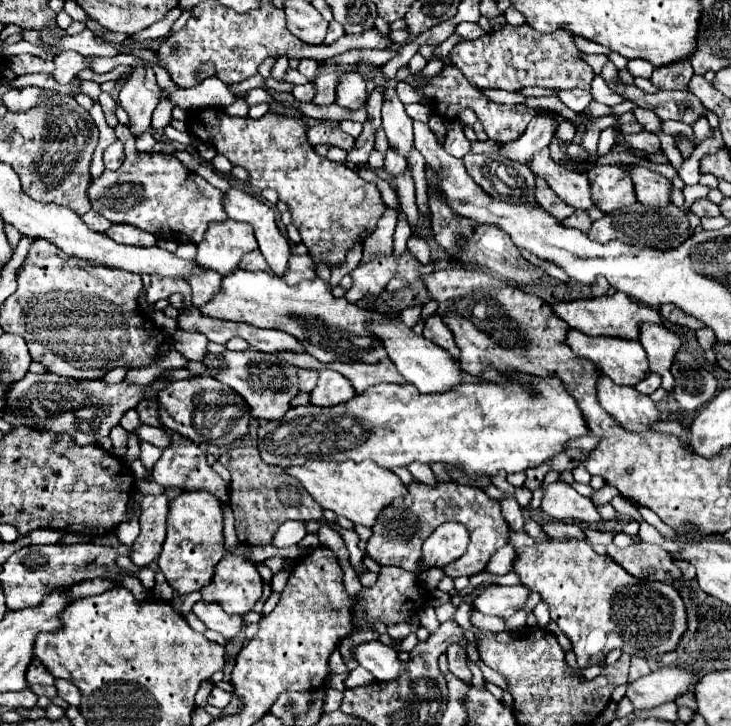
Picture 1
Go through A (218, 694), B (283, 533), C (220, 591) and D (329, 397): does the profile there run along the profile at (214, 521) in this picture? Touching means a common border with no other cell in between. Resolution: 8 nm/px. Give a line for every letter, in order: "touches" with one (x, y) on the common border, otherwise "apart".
A: apart
B: apart
C: touches (214, 571)
D: apart

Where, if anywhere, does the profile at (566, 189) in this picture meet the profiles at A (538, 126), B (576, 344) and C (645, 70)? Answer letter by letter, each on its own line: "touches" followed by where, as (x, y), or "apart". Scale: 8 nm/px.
A: touches (536, 153)
B: apart
C: apart

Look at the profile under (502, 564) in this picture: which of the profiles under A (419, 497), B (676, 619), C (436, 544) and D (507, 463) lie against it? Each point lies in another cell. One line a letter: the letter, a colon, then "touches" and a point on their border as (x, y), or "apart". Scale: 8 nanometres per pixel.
A: touches (493, 554)
B: touches (514, 559)
C: apart
D: apart

